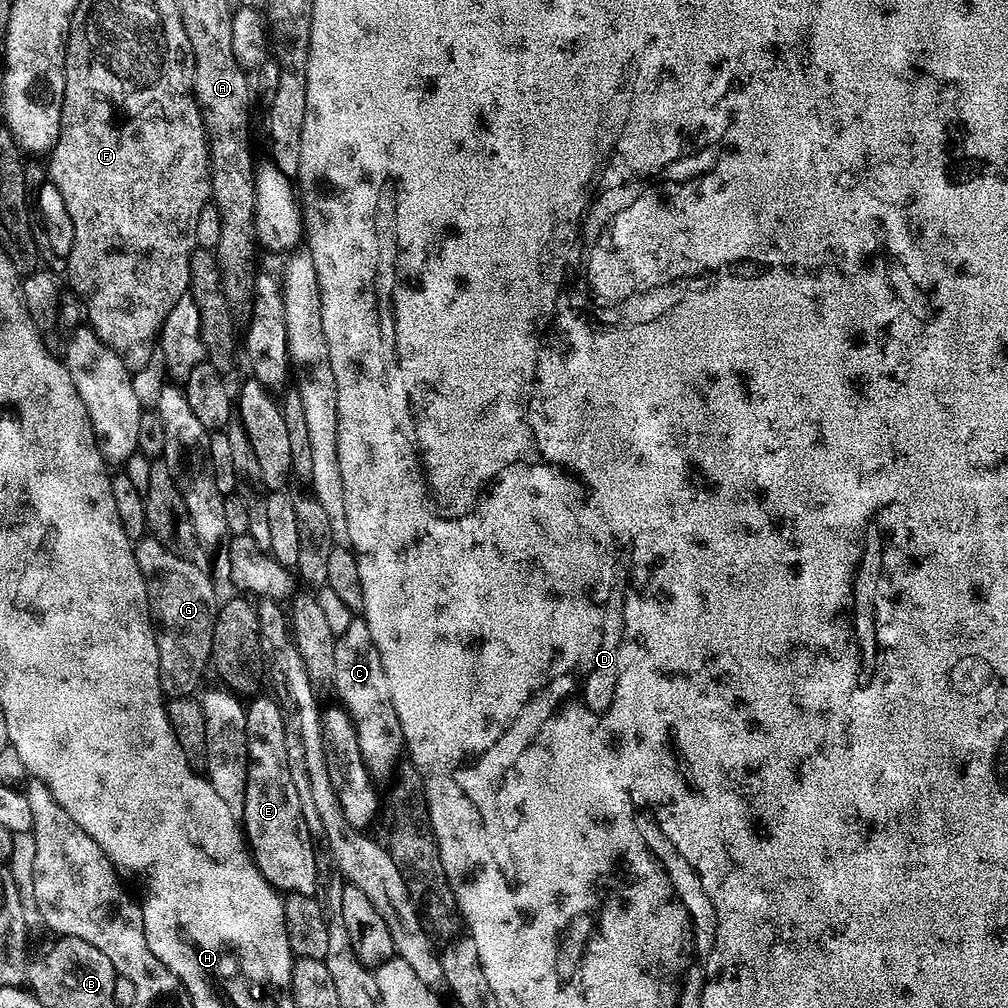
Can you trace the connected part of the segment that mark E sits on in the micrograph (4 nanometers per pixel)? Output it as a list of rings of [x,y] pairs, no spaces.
[[[253,695],[244,709],[248,739],[248,773],[242,817],[244,839],[252,854],[252,863],[277,892],[316,896],[318,866],[314,862],[310,830],[306,830],[306,818],[302,818],[306,804],[301,789],[300,792],[296,789],[296,780],[288,765],[288,732],[284,729],[284,712],[264,695]]]

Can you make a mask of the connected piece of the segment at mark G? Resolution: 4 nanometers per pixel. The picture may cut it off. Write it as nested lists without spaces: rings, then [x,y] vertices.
[[[145,538],[135,545],[134,551],[138,570],[142,570],[142,578],[146,582],[148,605],[152,611],[152,623],[156,630],[156,646],[160,659],[160,688],[168,698],[192,696],[204,676],[204,667],[207,669],[212,659],[212,635],[218,607],[212,580],[192,561],[192,558],[171,552],[157,540]]]

